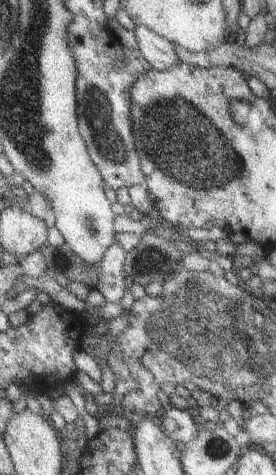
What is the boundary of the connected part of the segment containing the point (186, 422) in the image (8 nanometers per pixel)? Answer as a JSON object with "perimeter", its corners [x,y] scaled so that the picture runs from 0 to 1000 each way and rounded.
{"perimeter":[[[627,855],[598,863],[583,878],[587,899],[630,931],[681,937],[721,918],[728,901],[714,897],[710,880],[692,876],[685,863]]]}

